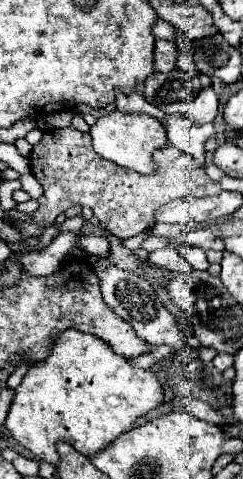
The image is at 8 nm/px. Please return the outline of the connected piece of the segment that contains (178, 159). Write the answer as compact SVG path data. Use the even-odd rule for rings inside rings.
M72 126L46 130L30 154L32 174L44 188L44 194L38 200L40 208L34 212L34 220L48 226L56 220L58 214L80 204L92 208L94 216L108 232L120 240L126 240L152 228L152 212L156 212L156 208L184 196L214 196L222 192L220 182L210 180L204 166L178 148L166 146L156 150L154 160L154 174L138 174L96 156L88 132L80 132Z

